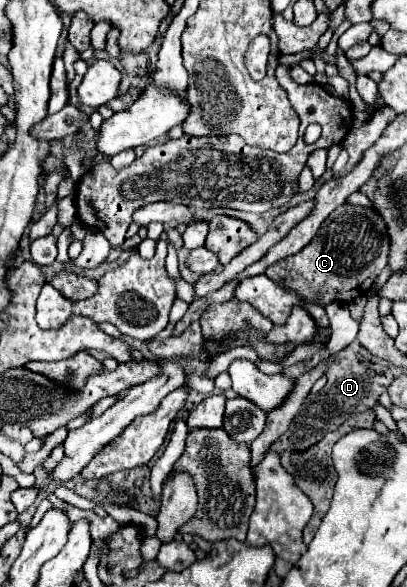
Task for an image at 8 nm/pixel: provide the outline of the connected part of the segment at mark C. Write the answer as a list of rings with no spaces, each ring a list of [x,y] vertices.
[[[338,206],[320,226],[316,236],[298,254],[276,262],[266,276],[286,288],[294,288],[304,300],[326,306],[330,302],[352,302],[366,294],[386,266],[390,242],[386,240],[386,224],[374,210],[364,206]]]

